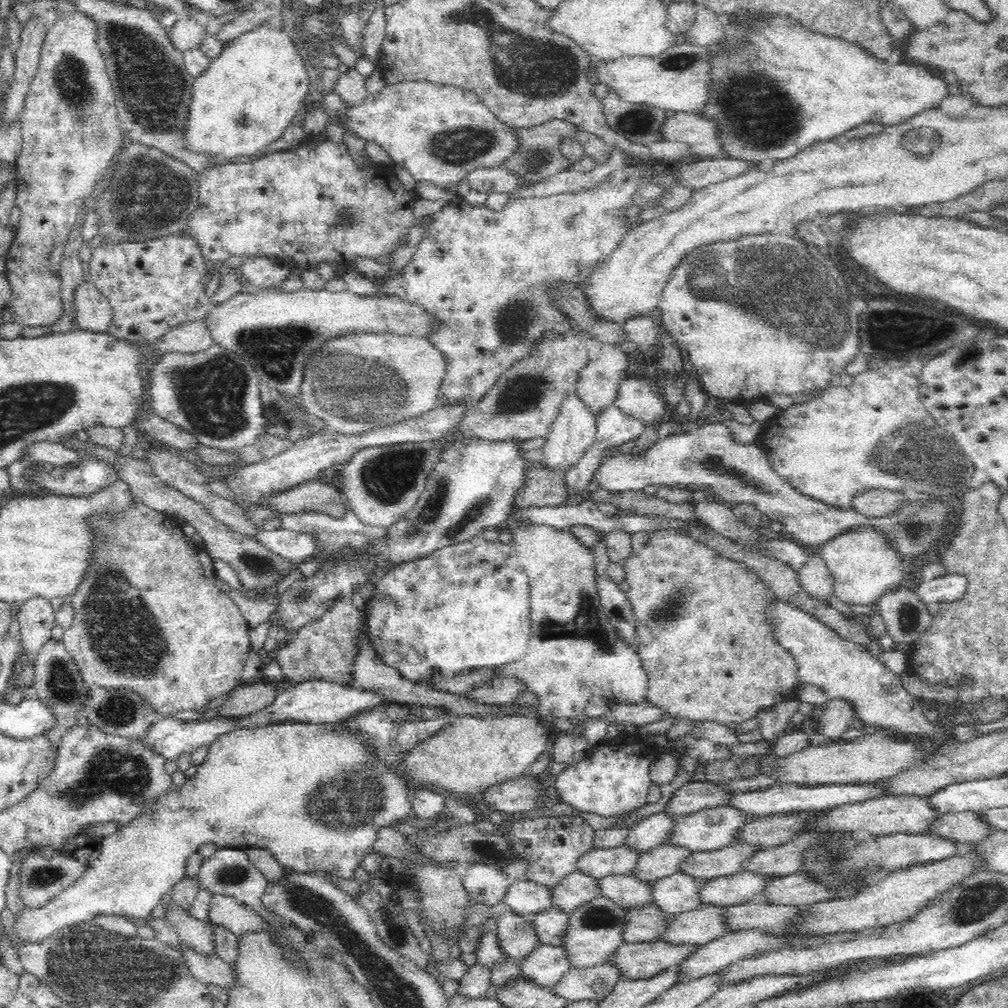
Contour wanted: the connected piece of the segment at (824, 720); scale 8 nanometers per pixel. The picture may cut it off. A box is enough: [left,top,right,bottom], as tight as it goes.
[814,698,857,742]

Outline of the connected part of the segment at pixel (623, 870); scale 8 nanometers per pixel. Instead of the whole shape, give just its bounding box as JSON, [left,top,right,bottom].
[578,844,645,879]

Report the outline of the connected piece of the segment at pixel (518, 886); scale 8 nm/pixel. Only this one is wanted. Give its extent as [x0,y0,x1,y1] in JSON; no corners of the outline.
[503,880,554,919]

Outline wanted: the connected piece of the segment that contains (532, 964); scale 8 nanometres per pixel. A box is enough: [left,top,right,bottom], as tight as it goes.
[519,945,573,987]

